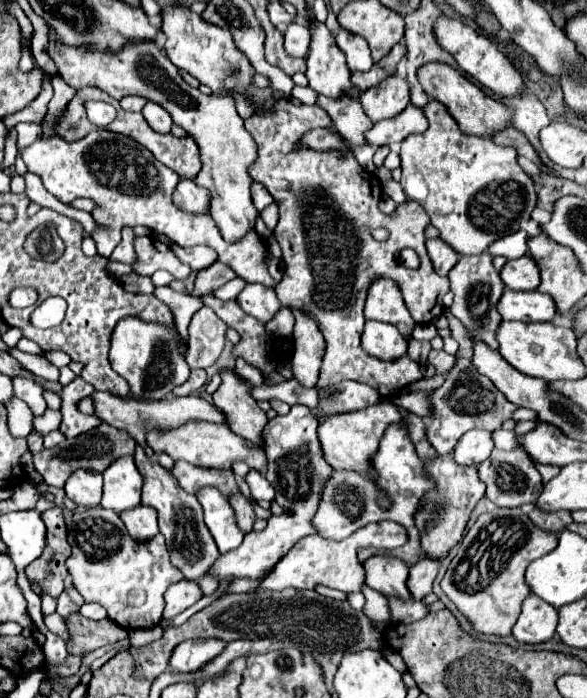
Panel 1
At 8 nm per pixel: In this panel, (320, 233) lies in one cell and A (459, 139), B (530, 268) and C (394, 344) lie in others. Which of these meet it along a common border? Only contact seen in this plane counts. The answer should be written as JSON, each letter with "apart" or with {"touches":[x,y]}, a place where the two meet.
{"A":{"touches":[422,207]},"B":"apart","C":{"touches":[370,354]}}

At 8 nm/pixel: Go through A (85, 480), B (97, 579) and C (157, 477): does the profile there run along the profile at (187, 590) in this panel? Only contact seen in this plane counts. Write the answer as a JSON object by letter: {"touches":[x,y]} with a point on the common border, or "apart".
{"A":"apart","B":{"touches":[164,598]},"C":{"touches":[189,580]}}

